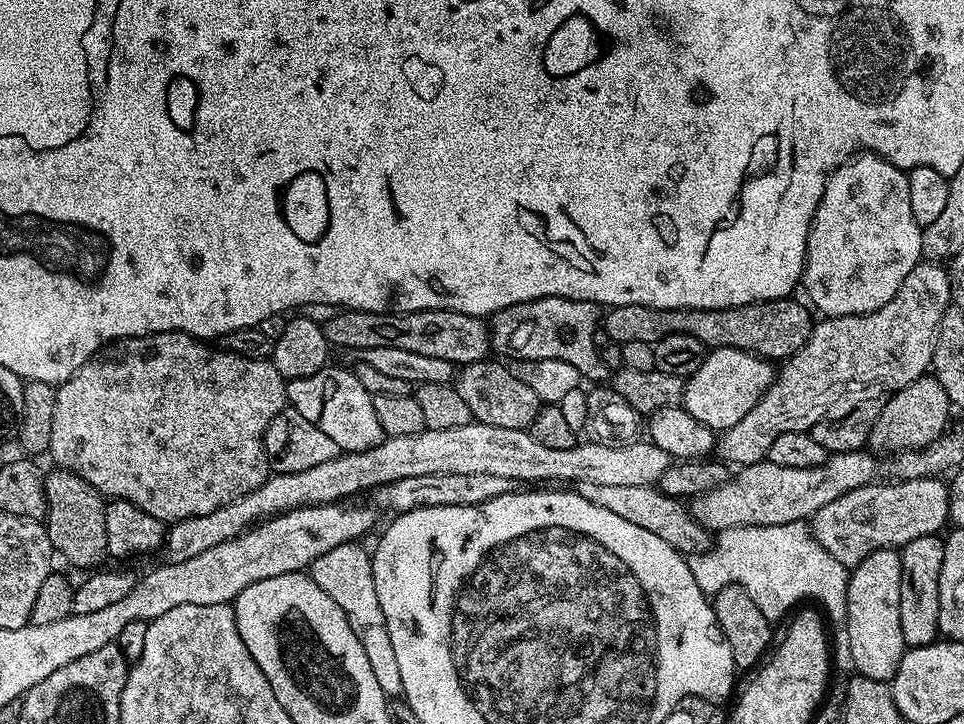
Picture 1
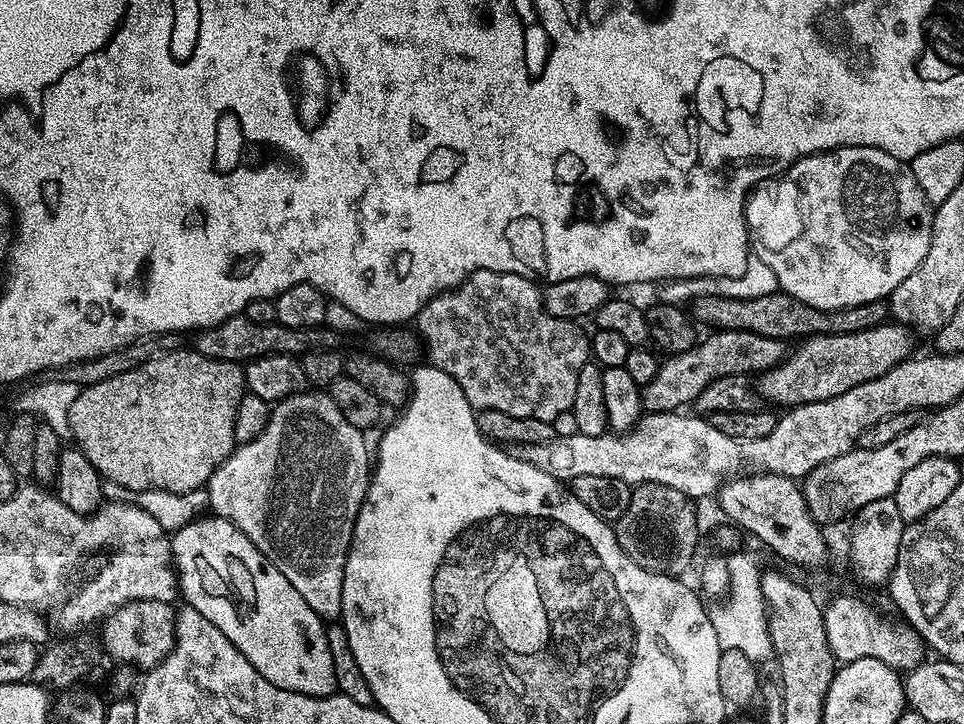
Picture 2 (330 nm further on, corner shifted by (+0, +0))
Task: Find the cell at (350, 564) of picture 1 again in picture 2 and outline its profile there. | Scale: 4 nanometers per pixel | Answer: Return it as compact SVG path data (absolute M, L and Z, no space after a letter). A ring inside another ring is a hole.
M301 390L296 395L288 396L285 400L279 401L271 409L262 434L258 434L258 438L254 438L250 442L233 448L232 453L214 470L214 474L208 479L206 485L211 511L215 515L221 516L223 520L228 520L234 526L238 526L238 530L242 530L242 534L246 534L246 538L250 538L250 542L254 542L257 550L271 564L278 566L278 570L282 570L282 574L286 574L290 586L294 586L294 590L298 590L298 594L302 594L302 598L306 598L306 606L310 606L310 610L317 612L321 620L325 622L335 621L342 610L344 567L346 566L348 551L352 545L352 535L358 518L358 510L366 498L366 490L368 489L370 448L368 452L368 444L364 441L364 436L365 433L361 429L350 426L350 422L346 422L346 418L342 418L342 410L338 410L334 406L331 395L321 394L316 390Z

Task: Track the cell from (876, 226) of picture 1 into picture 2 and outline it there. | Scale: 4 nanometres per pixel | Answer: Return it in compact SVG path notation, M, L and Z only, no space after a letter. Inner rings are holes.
M866 146L831 148L829 152L815 152L813 156L803 156L796 163L796 180L800 180L800 188L804 188L804 224L808 224L808 232L804 232L804 236L800 236L800 240L796 240L796 244L792 244L792 248L788 248L788 252L780 252L780 256L768 256L766 266L770 266L770 270L774 270L774 278L779 291L790 294L794 298L798 298L798 302L806 302L806 306L814 306L818 310L838 310L850 306L862 306L866 302L875 300L887 301L894 289L902 286L902 282L906 282L906 278L910 278L910 274L914 274L914 270L918 270L922 258L926 258L926 254L930 250L934 208L922 194L914 174L905 161L894 158L877 148L867 148Z

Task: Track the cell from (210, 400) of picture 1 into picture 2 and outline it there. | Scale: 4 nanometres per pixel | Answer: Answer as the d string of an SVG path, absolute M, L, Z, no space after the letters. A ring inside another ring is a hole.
M195 350L187 351L153 355L145 364L126 370L126 374L81 388L78 398L74 398L74 406L68 411L69 433L105 481L129 488L132 494L151 488L189 492L205 487L214 470L237 447L234 418L241 398L246 395L243 367L234 362L206 358Z

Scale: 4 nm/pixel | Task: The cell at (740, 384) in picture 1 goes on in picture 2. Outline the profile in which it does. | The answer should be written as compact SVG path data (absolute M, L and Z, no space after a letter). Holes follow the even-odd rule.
M885 322L861 332L807 337L793 356L791 353L784 363L759 377L759 391L766 400L788 404L784 406L822 402L826 398L846 394L846 390L854 390L854 386L862 386L862 382L882 378L882 374L909 359L914 352L911 335L913 333L899 322Z

